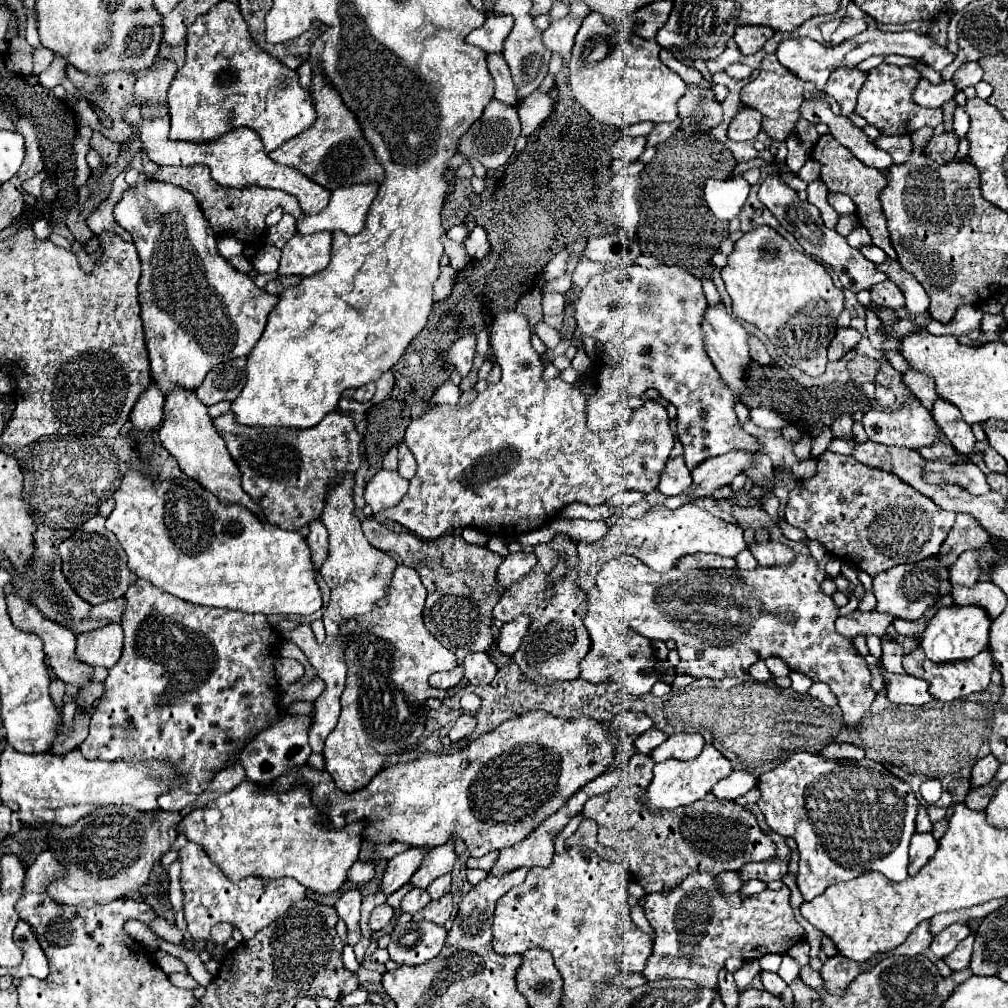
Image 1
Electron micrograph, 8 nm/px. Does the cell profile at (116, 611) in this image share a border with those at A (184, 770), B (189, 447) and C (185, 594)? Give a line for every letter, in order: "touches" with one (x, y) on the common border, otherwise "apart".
A: touches (124, 608)
B: apart
C: apart

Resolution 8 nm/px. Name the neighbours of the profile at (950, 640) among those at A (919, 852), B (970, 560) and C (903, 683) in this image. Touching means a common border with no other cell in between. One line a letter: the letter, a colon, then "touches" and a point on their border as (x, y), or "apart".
A: apart
B: apart
C: apart

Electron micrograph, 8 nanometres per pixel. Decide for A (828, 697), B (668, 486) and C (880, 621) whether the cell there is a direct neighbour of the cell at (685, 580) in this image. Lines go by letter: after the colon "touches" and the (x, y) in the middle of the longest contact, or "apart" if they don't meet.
A: touches (830, 690)
B: apart
C: touches (838, 632)

